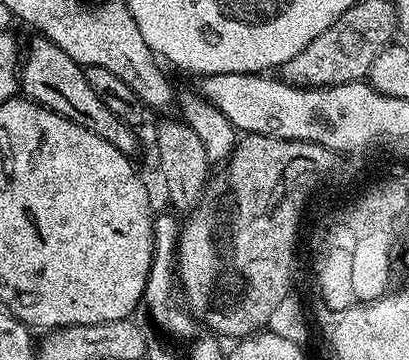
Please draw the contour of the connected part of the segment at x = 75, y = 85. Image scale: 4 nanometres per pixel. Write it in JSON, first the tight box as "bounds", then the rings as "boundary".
{"bounds":[20,36,138,155],"boundary":[[[35,36],[35,41],[31,43],[30,50],[25,50],[20,61],[20,89],[23,94],[29,95],[45,109],[56,111],[72,123],[80,123],[88,131],[100,135],[112,147],[116,147],[120,152],[130,155],[138,145],[138,137],[133,128],[122,122],[115,113],[108,111],[104,103],[100,103],[100,95],[88,87],[88,79],[83,66],[76,64],[56,43],[52,43],[47,37]]]}

